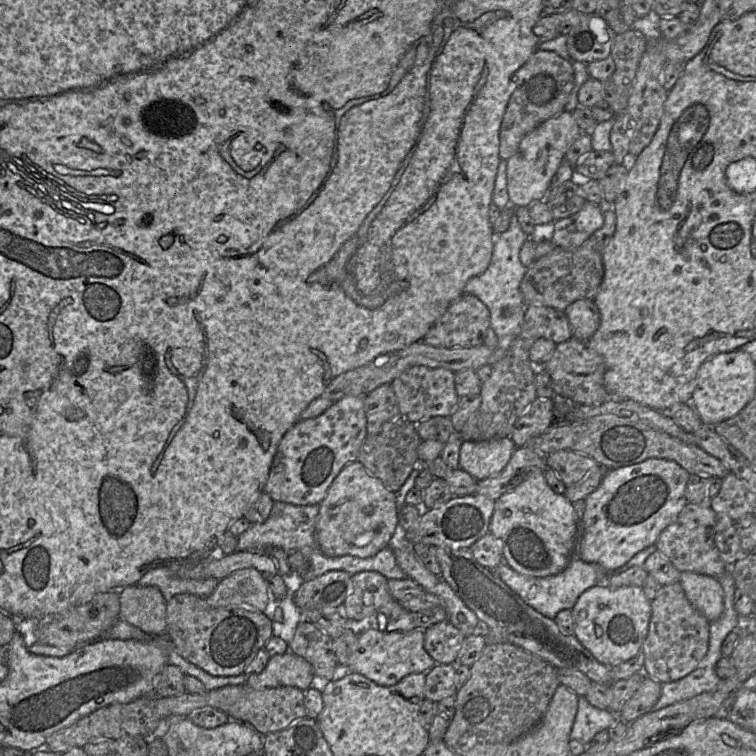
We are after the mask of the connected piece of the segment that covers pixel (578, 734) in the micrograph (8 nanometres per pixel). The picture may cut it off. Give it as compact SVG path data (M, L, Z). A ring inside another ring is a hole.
M578 696L577 713L571 728L570 739L577 739L589 745L594 735L613 725L619 715L607 708L600 709L591 705L584 696Z

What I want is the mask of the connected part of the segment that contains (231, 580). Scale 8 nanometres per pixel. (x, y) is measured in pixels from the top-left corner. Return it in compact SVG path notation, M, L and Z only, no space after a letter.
M245 568L219 580L215 590L205 600L215 608L238 607L249 611L264 611L270 591L265 576L255 568Z

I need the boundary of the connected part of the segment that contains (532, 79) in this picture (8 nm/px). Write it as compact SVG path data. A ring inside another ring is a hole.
M536 50L512 77L512 93L499 130L499 157L508 160L522 139L548 119L565 111L574 86L572 64L551 51Z

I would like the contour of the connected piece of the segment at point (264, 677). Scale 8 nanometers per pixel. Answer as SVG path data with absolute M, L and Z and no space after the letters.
M291 651L271 656L265 668L247 677L245 684L253 689L292 686L303 691L311 686L312 665Z

